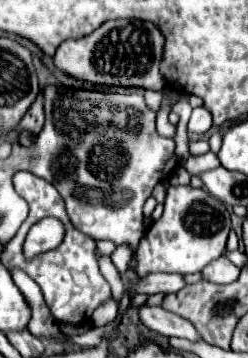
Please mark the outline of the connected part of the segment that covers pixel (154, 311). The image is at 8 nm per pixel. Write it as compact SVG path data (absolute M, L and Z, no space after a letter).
M141 306L139 308L139 316L141 316L141 322L149 328L149 330L155 330L157 334L161 336L177 336L177 338L187 338L191 342L201 342L201 334L197 332L197 328L177 316L177 314L171 314L167 310L163 310L161 306Z

